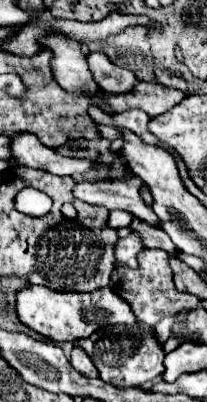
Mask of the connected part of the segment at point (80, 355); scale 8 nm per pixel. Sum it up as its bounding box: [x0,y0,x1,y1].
[69,347,99,379]

